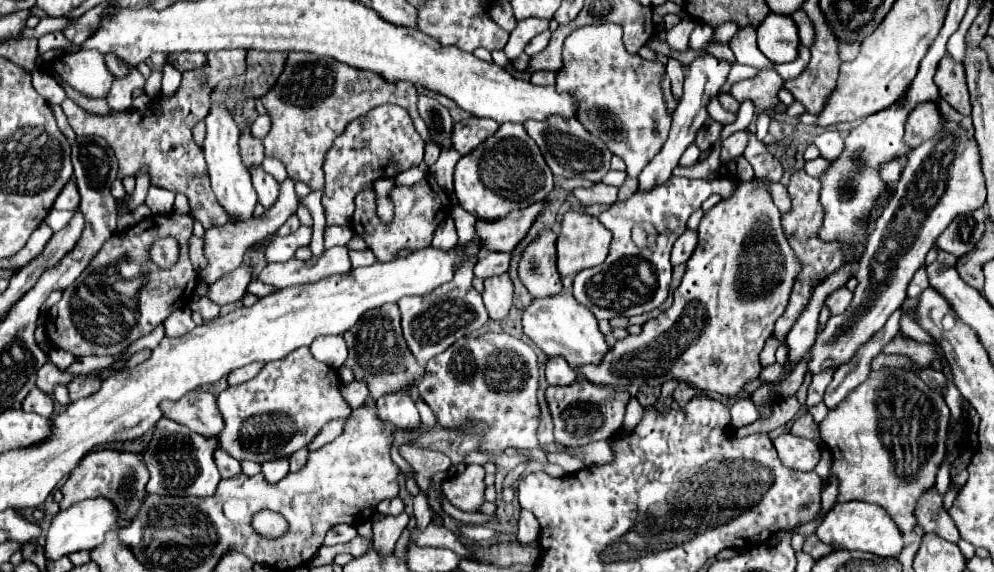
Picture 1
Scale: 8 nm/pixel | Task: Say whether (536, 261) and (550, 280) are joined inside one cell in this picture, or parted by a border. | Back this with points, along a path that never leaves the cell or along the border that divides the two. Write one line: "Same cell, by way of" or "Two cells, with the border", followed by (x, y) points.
Same cell, by way of (544, 269)

